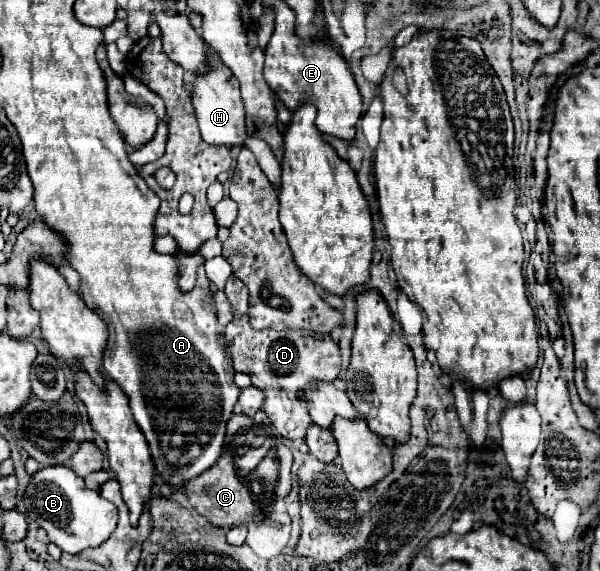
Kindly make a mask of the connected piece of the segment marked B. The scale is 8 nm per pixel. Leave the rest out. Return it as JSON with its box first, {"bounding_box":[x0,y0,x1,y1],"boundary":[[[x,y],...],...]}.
{"bounding_box":[23,464,117,554],"boundary":[[[65,464],[43,466],[31,476],[31,482],[23,496],[27,516],[37,522],[53,544],[57,544],[67,554],[79,554],[87,548],[101,546],[115,530],[117,508],[99,496],[99,492],[89,490],[81,476],[77,476]]]}

